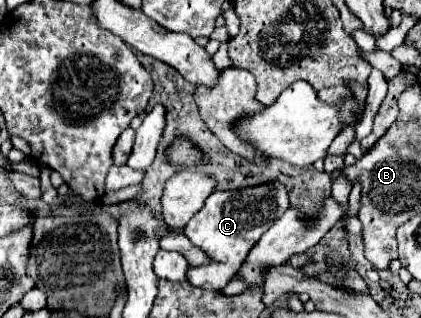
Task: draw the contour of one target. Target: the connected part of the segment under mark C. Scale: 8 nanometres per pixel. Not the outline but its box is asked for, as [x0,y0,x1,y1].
[184,181,288,290]

